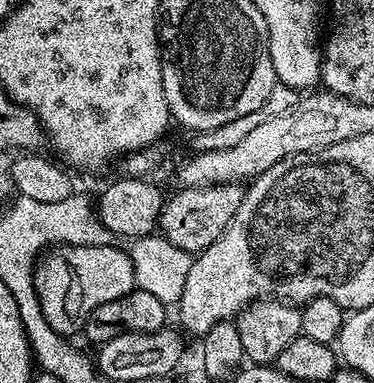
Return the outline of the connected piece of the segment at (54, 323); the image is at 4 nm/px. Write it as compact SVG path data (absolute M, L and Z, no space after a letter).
M116 244L107 246L66 246L51 251L52 258L45 257L36 268L35 297L42 304L42 316L46 316L46 324L54 332L65 336L81 329L82 323L98 304L107 304L109 300L118 300L118 296L126 296L136 285L134 280L134 264L130 260L127 249L119 250Z

